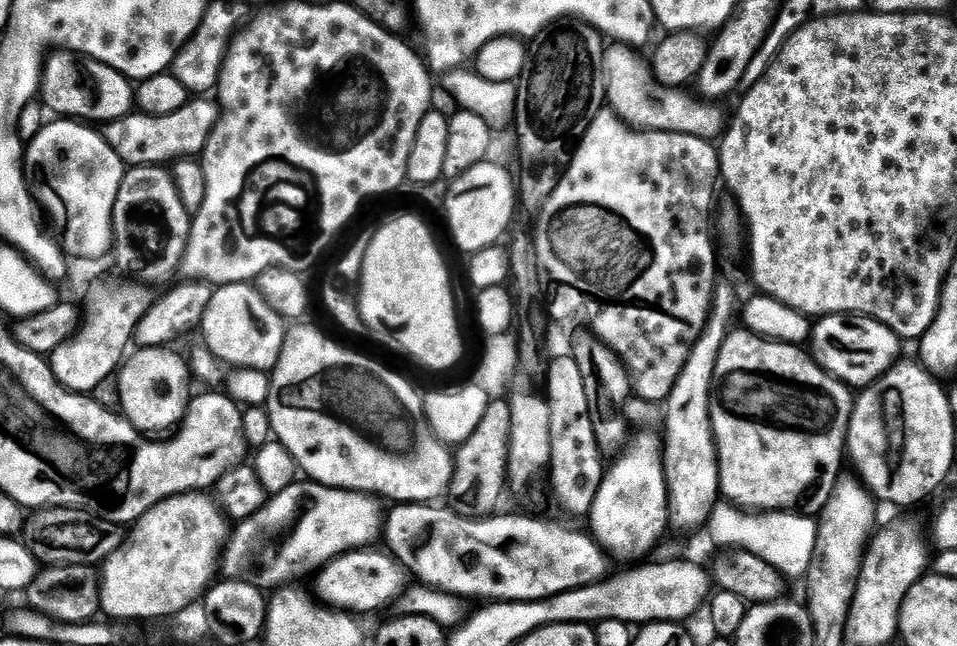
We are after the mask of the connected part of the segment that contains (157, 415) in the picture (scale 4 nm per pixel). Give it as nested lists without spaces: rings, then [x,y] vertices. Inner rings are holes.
[[[161,346],[158,348],[140,348],[129,355],[119,369],[120,376],[120,404],[123,415],[141,433],[164,432],[167,428],[175,429],[184,419],[190,403],[188,380],[190,368],[182,357],[171,352],[172,348]]]

